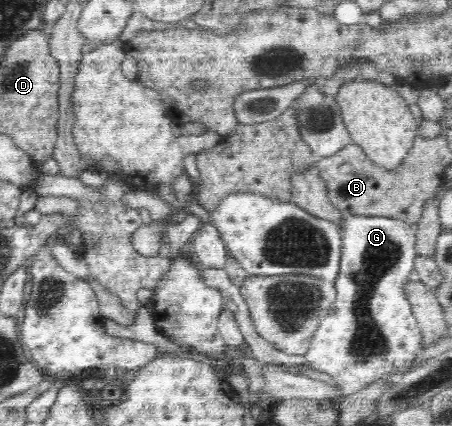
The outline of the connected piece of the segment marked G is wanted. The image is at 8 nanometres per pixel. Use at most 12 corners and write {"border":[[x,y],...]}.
{"border":[[343,216],[338,296],[303,354],[342,395],[411,371],[416,239]]}

